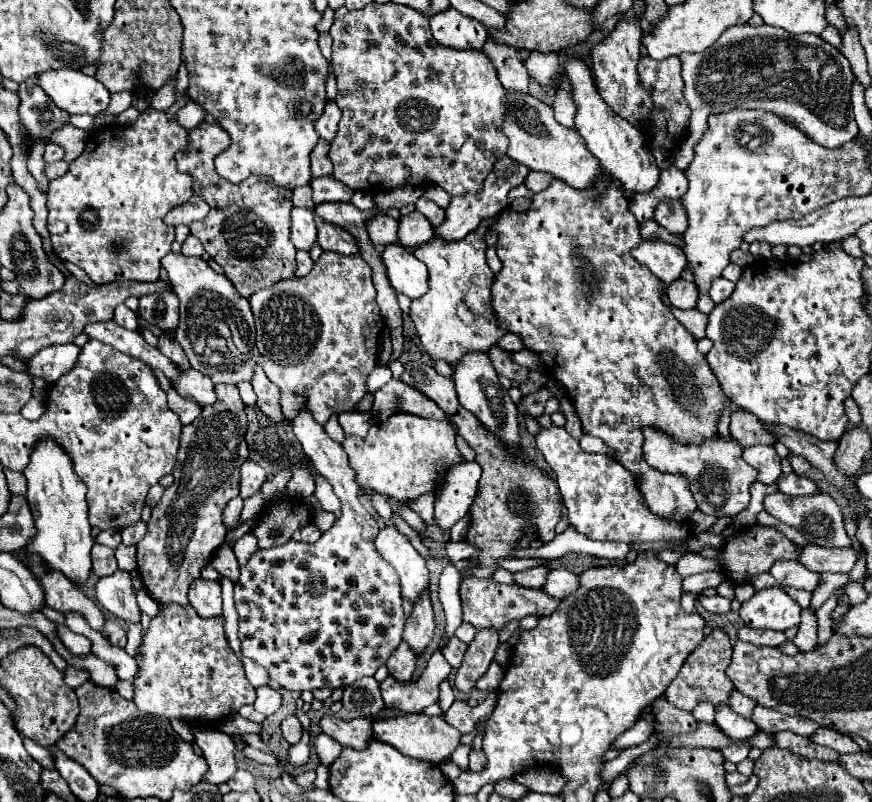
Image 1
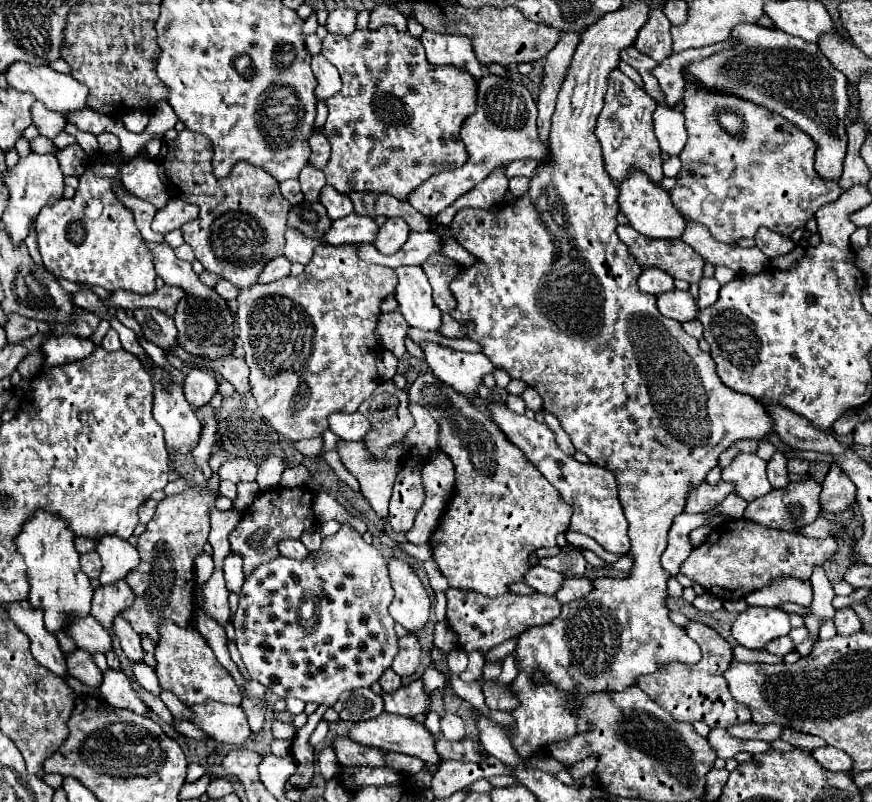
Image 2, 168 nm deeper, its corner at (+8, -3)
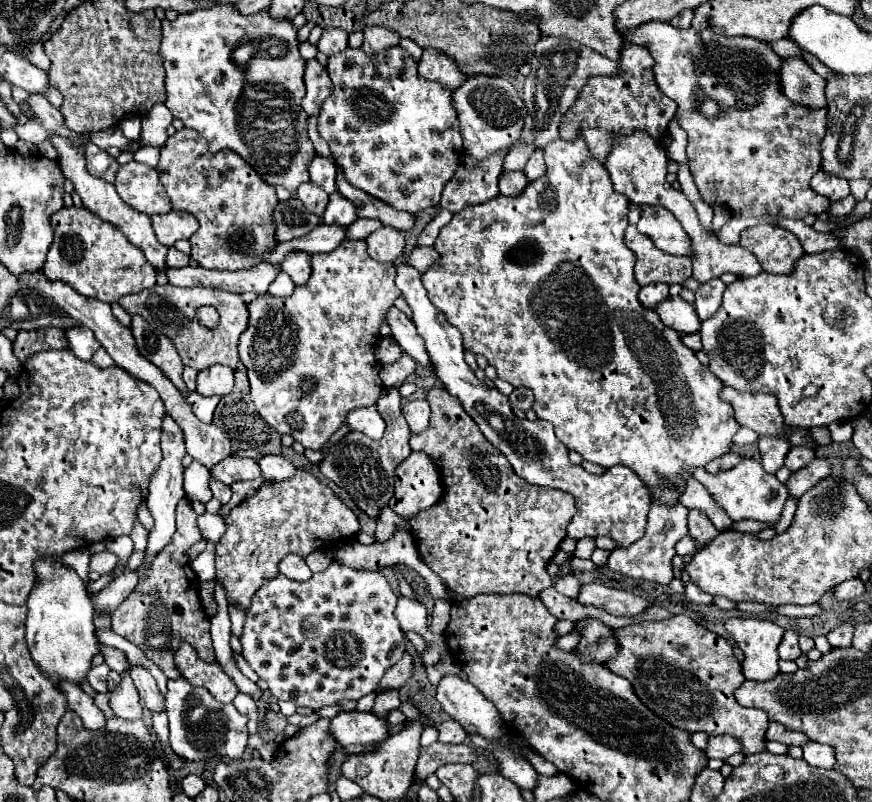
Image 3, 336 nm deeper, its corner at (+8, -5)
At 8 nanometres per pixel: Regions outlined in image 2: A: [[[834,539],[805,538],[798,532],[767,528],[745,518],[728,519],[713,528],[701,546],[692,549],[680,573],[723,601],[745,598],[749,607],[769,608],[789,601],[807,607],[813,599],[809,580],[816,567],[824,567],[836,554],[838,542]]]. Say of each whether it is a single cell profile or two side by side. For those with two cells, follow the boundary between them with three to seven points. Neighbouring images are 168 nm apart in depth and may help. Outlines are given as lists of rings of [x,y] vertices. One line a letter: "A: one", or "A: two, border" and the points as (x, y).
A: two, border (808, 581), (782, 577), (769, 585), (750, 592), (744, 597)

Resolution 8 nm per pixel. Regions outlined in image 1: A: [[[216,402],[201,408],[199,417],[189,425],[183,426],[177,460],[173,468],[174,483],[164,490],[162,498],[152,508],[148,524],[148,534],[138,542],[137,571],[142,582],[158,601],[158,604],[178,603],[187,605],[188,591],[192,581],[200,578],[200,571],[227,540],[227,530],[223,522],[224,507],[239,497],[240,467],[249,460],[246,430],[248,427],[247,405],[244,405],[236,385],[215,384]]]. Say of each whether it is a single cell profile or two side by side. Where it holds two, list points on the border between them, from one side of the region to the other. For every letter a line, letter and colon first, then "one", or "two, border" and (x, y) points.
A: one

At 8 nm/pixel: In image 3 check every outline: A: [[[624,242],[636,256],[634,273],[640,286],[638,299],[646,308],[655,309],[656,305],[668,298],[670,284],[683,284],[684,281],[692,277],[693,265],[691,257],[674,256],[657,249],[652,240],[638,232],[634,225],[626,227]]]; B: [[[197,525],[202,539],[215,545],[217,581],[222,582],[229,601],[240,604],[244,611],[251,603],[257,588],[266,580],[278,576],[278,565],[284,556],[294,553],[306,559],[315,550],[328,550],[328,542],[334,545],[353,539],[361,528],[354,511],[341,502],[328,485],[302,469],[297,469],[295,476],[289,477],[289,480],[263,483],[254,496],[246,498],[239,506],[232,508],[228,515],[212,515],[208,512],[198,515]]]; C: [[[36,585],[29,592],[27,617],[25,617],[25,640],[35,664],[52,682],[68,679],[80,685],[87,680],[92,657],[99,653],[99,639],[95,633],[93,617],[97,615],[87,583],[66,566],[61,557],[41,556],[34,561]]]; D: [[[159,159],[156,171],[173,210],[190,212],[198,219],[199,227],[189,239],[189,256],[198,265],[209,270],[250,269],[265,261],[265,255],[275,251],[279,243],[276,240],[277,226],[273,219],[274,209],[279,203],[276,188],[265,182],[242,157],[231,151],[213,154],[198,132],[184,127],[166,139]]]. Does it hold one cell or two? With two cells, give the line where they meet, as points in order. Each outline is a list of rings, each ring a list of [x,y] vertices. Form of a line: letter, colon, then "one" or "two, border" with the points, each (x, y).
A: two, border (669, 285), (663, 282), (652, 282), (640, 287)
B: two, border (225, 515), (225, 530), (219, 538), (217, 545)
C: one
D: one

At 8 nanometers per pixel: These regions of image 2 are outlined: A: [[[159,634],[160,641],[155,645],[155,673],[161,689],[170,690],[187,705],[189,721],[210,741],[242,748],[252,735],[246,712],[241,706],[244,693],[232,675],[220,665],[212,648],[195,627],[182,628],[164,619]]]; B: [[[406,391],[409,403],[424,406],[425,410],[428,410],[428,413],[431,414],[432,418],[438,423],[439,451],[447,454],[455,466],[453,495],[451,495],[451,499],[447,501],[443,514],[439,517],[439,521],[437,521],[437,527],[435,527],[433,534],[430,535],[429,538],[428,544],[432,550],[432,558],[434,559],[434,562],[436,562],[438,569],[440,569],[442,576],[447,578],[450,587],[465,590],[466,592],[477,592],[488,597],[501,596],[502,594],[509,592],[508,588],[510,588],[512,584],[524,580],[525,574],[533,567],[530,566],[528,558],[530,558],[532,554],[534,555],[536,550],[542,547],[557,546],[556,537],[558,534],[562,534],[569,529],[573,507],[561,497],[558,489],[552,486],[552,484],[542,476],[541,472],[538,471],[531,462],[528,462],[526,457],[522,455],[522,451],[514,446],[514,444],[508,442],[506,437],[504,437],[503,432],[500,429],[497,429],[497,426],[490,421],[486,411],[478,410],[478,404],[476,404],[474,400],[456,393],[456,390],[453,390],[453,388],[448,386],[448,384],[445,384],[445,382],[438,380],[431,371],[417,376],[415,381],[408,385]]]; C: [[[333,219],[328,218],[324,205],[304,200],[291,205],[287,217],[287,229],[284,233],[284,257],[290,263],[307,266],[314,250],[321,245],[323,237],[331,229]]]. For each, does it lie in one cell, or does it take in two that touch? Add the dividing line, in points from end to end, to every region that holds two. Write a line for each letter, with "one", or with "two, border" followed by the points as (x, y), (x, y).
A: two, border (187, 705), (198, 704), (206, 700), (240, 705)
B: one
C: two, border (287, 229), (297, 229), (307, 236), (318, 239)

